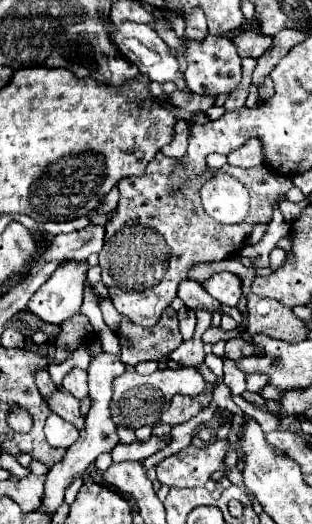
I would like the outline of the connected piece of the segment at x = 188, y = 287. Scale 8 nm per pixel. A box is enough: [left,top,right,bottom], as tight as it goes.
[178,280,220,312]

